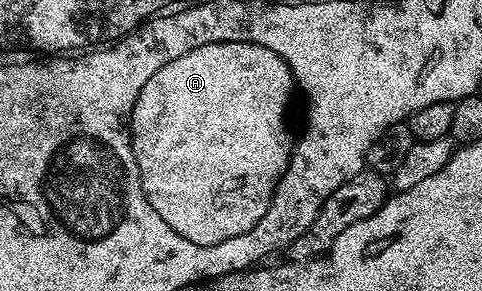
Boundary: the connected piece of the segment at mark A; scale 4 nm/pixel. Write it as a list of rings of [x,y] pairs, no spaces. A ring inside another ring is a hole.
[[[208,43],[160,67],[160,71],[156,71],[156,75],[152,75],[148,83],[144,83],[144,91],[140,91],[130,116],[130,146],[136,159],[136,167],[140,171],[142,190],[148,203],[152,203],[152,211],[156,211],[156,215],[160,215],[160,219],[164,219],[164,223],[168,223],[168,227],[176,231],[176,235],[184,235],[184,239],[200,243],[204,247],[212,247],[216,243],[224,243],[224,239],[232,239],[236,235],[252,231],[252,227],[256,227],[256,223],[264,219],[264,211],[268,211],[274,198],[274,189],[290,166],[292,137],[290,141],[286,116],[290,113],[290,100],[293,99],[294,93],[296,97],[294,76],[288,63],[280,59],[276,51],[256,43]]]

